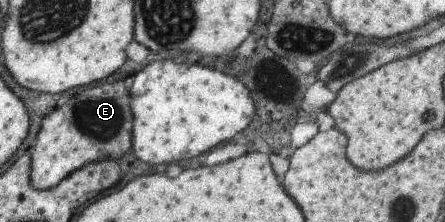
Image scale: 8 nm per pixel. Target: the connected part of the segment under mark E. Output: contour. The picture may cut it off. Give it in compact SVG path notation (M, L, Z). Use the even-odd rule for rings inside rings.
M106 83L100 87L92 87L80 91L70 97L62 109L42 121L34 139L34 146L29 150L29 183L36 190L47 190L54 187L63 177L80 169L90 162L98 160L118 160L130 147L130 130L132 114L128 105L128 91L118 83Z

